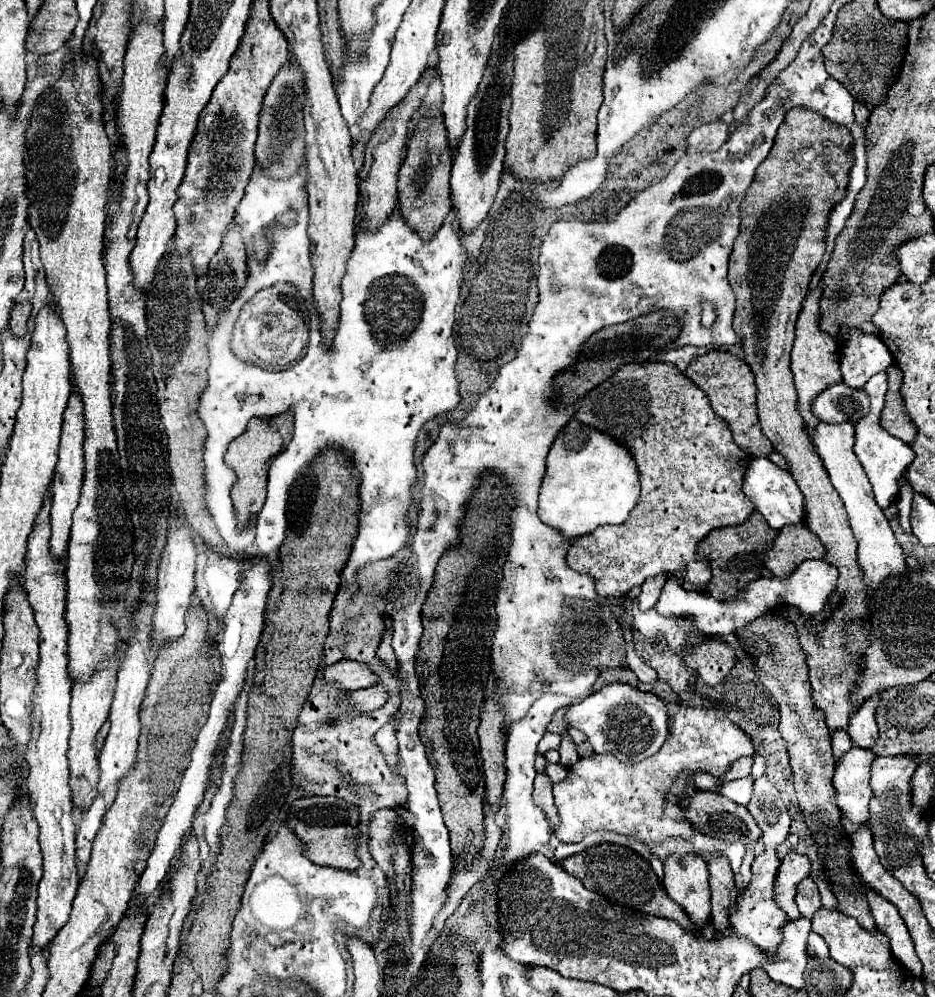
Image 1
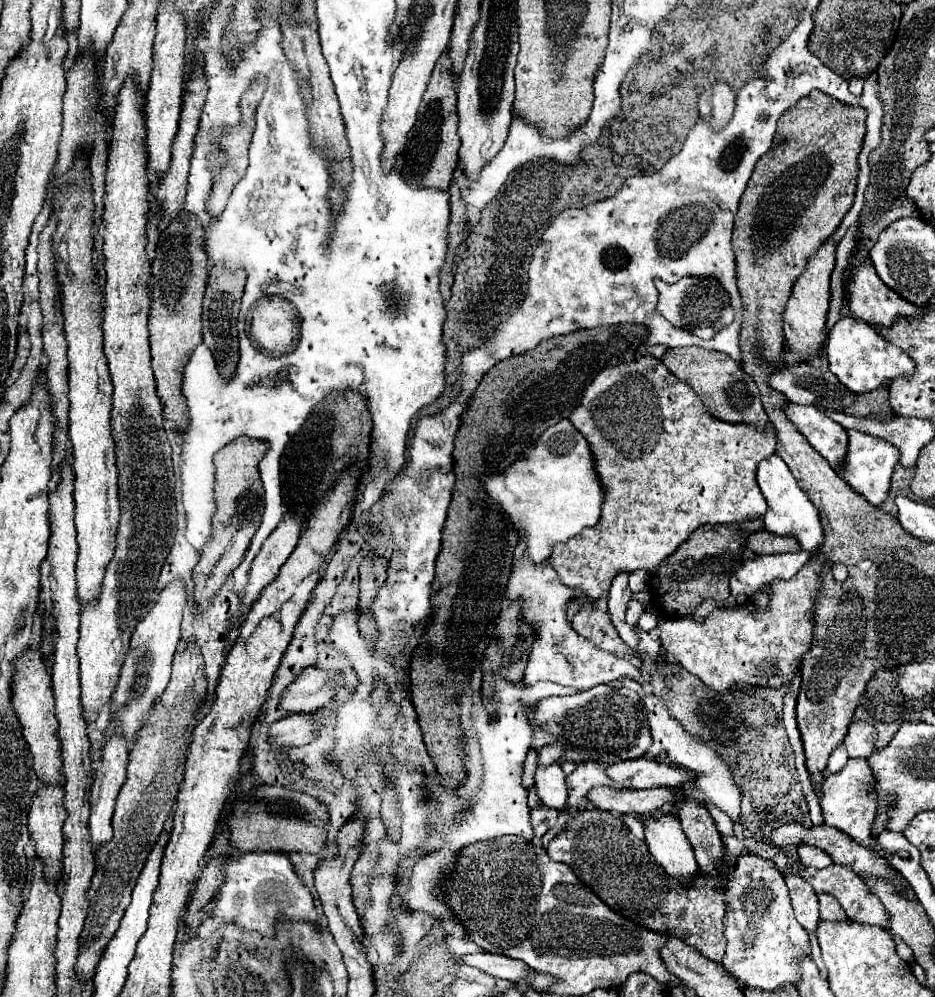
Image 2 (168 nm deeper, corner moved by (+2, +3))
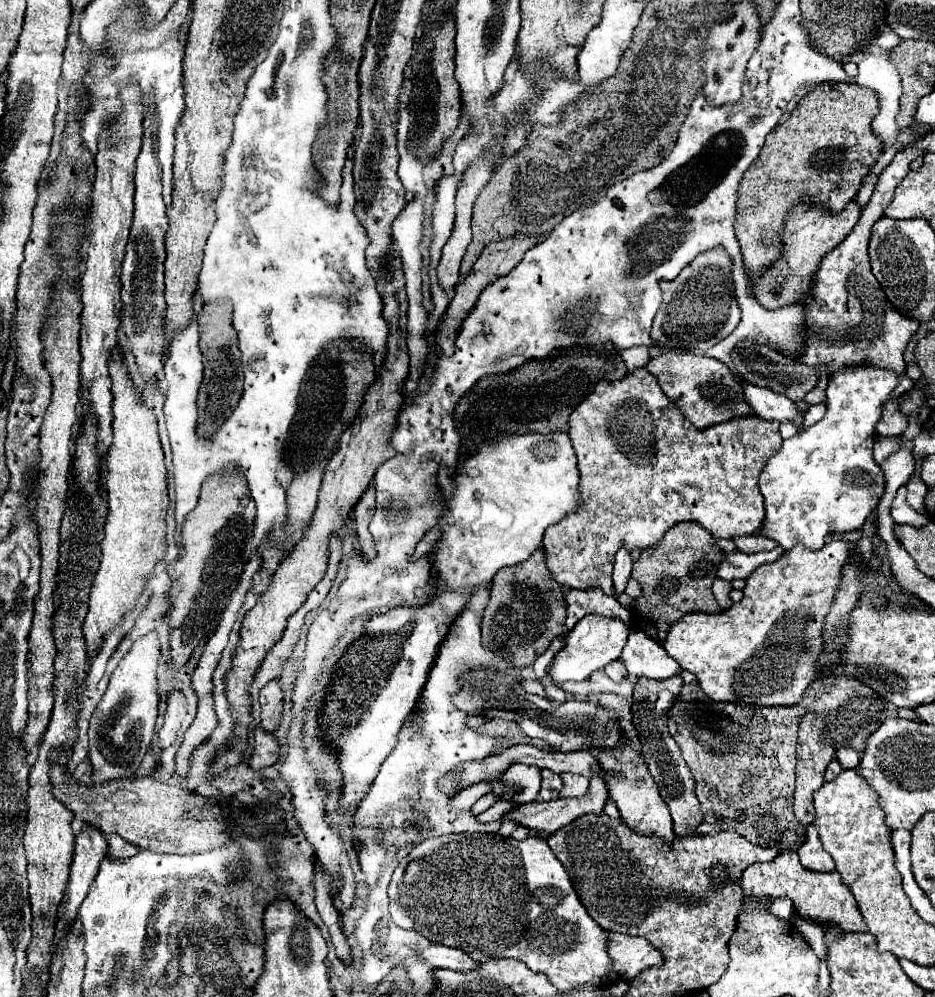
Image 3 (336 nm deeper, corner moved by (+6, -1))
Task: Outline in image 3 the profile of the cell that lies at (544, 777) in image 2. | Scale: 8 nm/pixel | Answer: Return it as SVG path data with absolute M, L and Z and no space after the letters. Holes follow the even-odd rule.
M514 800L498 801L478 816L480 822L491 822L502 819L504 815L516 808L519 804Z

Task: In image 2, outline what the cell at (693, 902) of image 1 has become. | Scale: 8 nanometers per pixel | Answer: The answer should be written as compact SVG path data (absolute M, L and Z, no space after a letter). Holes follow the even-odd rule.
M666 814L662 818L644 818L642 824L648 850L660 866L680 882L692 882L694 874L698 874L698 864L688 838L684 838L680 820L674 814Z

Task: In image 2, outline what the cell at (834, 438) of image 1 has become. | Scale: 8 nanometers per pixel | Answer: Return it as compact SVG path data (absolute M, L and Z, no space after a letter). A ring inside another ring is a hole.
M788 402L784 406L786 418L798 428L800 434L828 460L828 464L836 470L836 462L844 458L844 450L848 448L848 434L846 430L830 420L820 408L816 406L802 406Z

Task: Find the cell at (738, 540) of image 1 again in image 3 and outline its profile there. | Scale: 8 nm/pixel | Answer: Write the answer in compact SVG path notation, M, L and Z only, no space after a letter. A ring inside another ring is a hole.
M682 522L676 524L674 528L670 528L664 538L660 540L660 544L656 548L648 548L642 550L640 560L634 564L632 568L632 578L636 582L640 582L642 586L642 596L636 598L636 608L634 608L634 628L642 630L646 636L650 636L652 640L656 640L658 644L664 642L670 626L674 622L678 622L684 614L688 612L708 612L708 614L720 614L720 606L714 600L712 594L712 582L718 578L716 570L722 558L722 548L716 544L716 538L700 524L696 522Z

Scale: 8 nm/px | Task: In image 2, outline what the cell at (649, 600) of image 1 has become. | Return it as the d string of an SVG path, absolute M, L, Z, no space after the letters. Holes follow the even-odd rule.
M630 600L628 602L628 610L626 610L626 622L630 626L636 626L640 616L642 616L642 612L644 612L644 606L640 602L636 602L636 600Z

